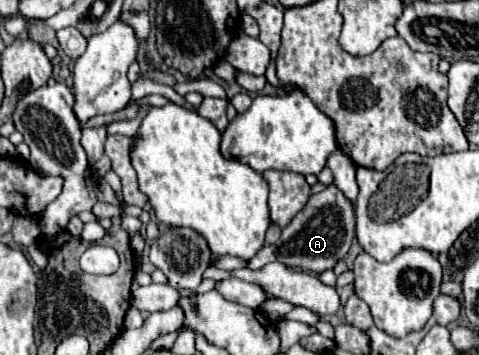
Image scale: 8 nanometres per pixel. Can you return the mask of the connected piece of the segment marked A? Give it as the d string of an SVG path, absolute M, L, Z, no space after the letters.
M330 184L320 194L312 194L308 204L292 218L288 228L282 230L276 248L260 248L252 260L248 260L248 268L256 270L268 262L282 262L288 268L302 268L310 272L324 272L332 270L338 260L350 248L354 238L354 206L348 204L346 196Z

